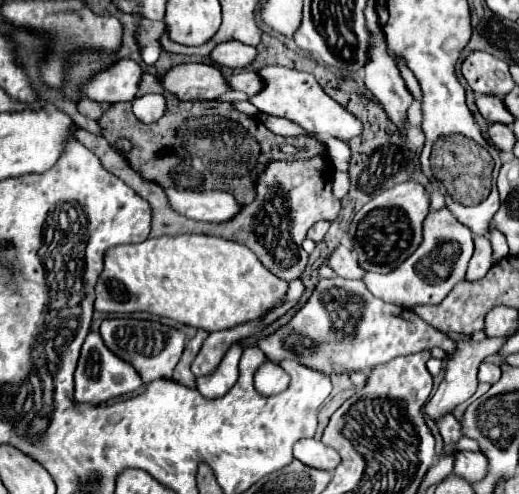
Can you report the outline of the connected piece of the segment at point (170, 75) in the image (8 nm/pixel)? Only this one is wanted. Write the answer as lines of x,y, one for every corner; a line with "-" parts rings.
203,63
175,65
159,79
163,89
173,93
179,101
217,99
221,93
229,91
227,79
221,75
221,71

